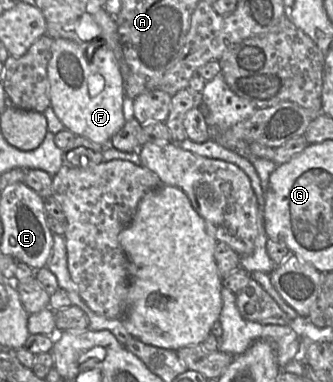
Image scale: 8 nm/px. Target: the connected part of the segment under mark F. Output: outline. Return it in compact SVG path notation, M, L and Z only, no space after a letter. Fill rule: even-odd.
M58 38L54 39L48 63L49 98L51 107L66 130L76 136L104 145L125 125L123 113L124 82L118 61L113 51L102 45L91 58L87 59L86 51L90 42L75 42ZM98 73L103 76L104 89L97 95L89 93L91 76Z

